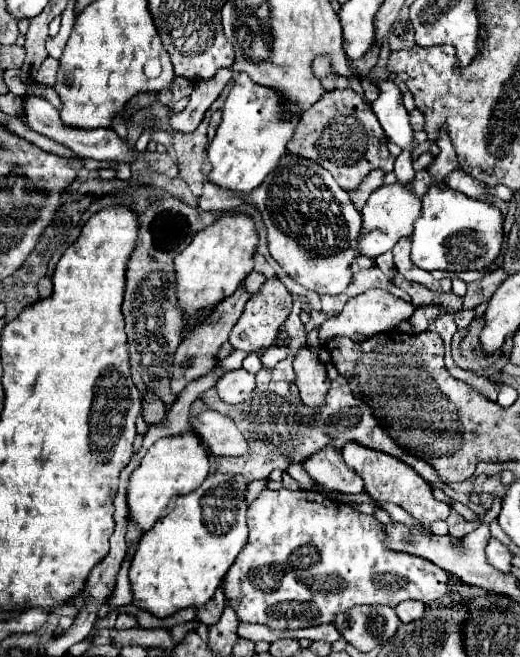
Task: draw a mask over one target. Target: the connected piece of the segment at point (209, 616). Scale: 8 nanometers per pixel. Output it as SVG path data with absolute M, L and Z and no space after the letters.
M218 589L216 595L214 595L214 599L210 599L210 603L206 603L206 607L198 609L198 619L200 619L204 625L210 627L210 625L218 623L218 619L220 619L220 615L222 615L224 607L226 607L226 599L224 599L222 589Z

